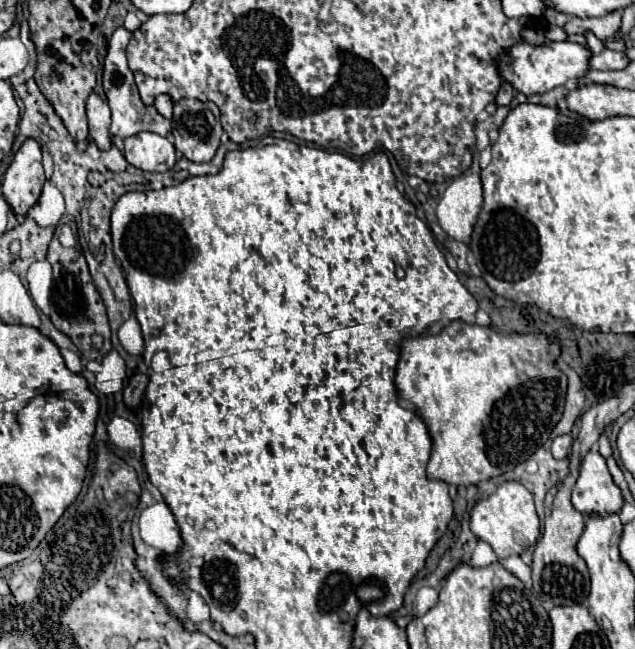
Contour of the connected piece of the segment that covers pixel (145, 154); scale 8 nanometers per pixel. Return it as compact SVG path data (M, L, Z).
M140 132L124 140L124 158L146 172L166 172L176 162L174 144L154 132Z

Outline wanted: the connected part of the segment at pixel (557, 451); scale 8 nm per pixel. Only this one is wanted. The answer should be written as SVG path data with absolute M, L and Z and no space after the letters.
M562 434L562 436L556 436L552 440L552 456L554 458L566 458L568 452L570 452L570 446L572 446L572 436L570 434Z

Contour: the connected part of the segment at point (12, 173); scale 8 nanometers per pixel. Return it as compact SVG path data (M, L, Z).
M28 138L16 152L2 180L2 194L8 198L14 214L26 214L40 198L46 182L42 168L42 148L38 140Z

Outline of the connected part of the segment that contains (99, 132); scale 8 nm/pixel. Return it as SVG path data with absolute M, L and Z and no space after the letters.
M90 94L86 100L86 114L90 122L90 136L100 150L108 150L110 142L110 108L98 94Z

